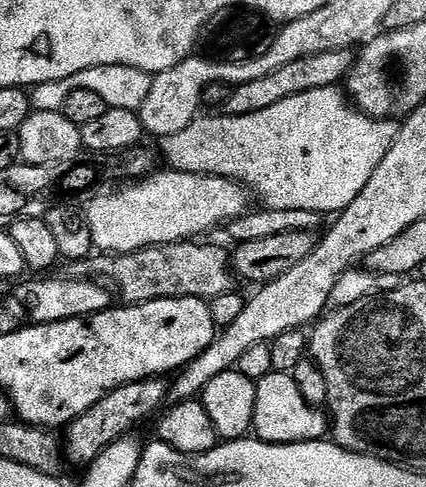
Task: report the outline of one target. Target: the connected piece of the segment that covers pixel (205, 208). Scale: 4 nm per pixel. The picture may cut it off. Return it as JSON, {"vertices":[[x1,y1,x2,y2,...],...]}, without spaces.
{"vertices":[[155,171,137,182,127,183,119,192,98,196,90,205,85,205,86,221,92,234,95,249,102,254,139,252,141,248,157,248,164,244,177,244,179,240,202,238,213,228,229,225,237,216,248,211,247,189,235,180,223,176,203,176,201,172]]}

